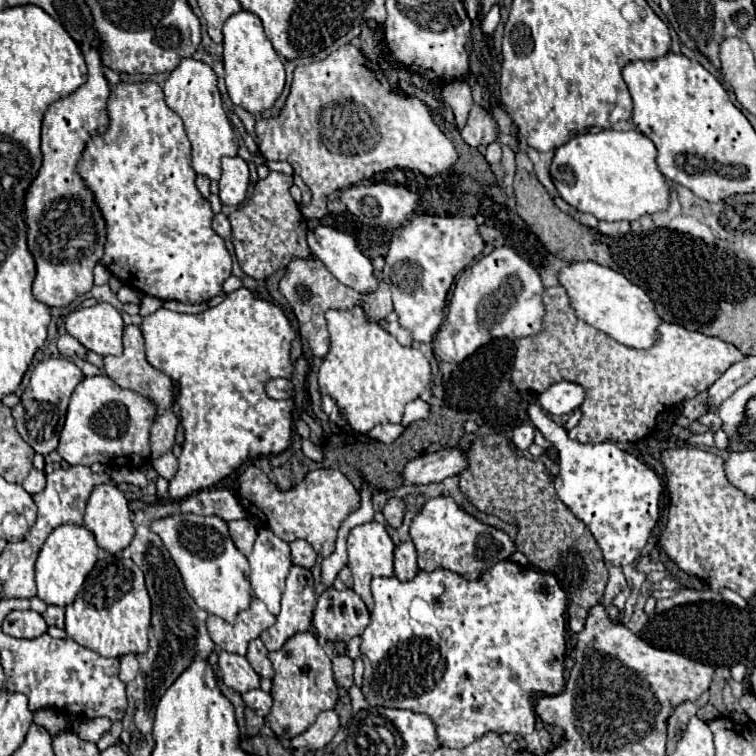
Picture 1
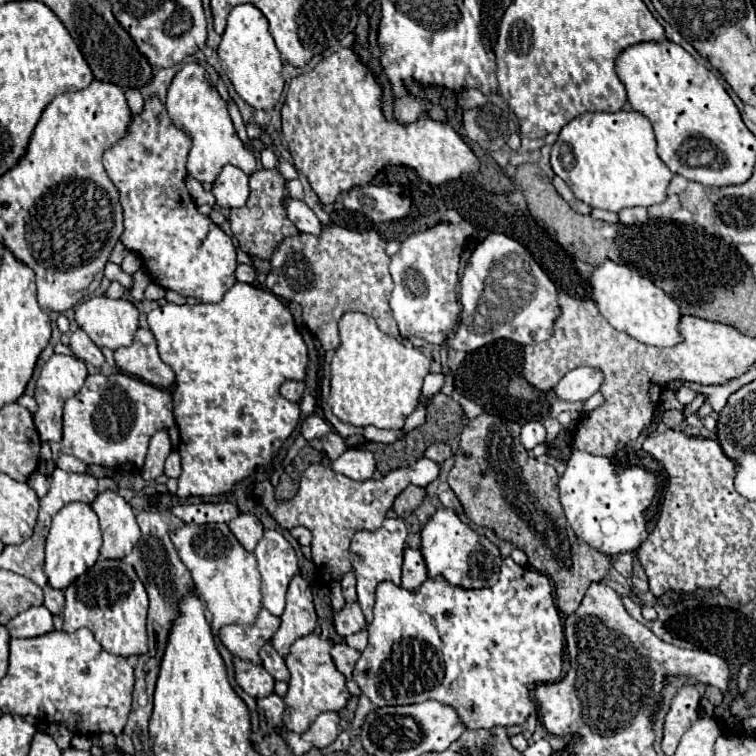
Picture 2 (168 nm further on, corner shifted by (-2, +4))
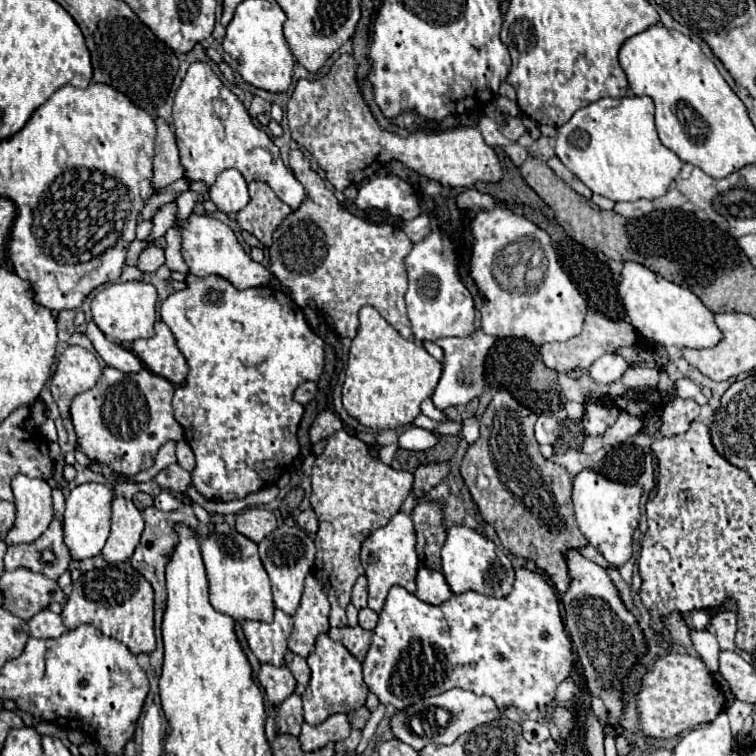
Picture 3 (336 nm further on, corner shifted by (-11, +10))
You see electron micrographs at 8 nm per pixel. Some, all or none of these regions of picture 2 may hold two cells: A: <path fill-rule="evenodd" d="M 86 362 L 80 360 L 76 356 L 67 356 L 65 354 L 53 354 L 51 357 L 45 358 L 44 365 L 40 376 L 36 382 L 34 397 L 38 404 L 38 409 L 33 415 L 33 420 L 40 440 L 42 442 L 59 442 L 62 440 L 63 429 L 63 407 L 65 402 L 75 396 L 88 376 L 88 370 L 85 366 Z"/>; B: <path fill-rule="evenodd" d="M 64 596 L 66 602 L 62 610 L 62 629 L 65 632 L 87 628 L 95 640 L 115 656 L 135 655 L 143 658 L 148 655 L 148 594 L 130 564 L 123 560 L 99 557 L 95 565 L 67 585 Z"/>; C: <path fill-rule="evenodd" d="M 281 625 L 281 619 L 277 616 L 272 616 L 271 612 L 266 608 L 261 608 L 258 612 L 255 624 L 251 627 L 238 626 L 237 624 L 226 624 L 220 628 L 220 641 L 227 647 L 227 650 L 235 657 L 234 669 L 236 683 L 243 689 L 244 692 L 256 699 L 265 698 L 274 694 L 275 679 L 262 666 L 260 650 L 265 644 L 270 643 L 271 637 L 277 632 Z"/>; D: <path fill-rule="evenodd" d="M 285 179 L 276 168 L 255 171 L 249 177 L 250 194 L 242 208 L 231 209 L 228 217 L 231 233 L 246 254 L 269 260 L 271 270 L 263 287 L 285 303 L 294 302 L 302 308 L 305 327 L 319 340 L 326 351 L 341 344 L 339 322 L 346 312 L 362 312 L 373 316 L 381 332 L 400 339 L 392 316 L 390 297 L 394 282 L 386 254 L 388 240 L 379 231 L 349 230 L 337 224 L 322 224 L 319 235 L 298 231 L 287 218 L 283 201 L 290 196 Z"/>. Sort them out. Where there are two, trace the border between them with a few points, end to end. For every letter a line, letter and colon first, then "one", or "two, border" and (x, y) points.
A: one
B: one
C: two, border (235, 657), (247, 659), (261, 665)
D: two, border (298, 232), (281, 239), (275, 245), (270, 255), (270, 260)

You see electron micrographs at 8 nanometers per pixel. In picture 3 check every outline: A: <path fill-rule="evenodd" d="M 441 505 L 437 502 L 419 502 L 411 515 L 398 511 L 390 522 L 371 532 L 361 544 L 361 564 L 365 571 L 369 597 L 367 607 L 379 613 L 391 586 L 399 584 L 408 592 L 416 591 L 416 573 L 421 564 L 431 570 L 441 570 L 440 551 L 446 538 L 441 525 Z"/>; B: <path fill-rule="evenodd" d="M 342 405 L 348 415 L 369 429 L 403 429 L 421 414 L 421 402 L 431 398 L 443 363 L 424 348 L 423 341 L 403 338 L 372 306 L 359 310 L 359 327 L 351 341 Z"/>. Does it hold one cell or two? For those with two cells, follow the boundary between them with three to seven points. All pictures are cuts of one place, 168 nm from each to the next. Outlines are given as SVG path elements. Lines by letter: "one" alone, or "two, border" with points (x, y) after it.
A: two, border (411, 515), (416, 540), (415, 550), (421, 563)
B: one

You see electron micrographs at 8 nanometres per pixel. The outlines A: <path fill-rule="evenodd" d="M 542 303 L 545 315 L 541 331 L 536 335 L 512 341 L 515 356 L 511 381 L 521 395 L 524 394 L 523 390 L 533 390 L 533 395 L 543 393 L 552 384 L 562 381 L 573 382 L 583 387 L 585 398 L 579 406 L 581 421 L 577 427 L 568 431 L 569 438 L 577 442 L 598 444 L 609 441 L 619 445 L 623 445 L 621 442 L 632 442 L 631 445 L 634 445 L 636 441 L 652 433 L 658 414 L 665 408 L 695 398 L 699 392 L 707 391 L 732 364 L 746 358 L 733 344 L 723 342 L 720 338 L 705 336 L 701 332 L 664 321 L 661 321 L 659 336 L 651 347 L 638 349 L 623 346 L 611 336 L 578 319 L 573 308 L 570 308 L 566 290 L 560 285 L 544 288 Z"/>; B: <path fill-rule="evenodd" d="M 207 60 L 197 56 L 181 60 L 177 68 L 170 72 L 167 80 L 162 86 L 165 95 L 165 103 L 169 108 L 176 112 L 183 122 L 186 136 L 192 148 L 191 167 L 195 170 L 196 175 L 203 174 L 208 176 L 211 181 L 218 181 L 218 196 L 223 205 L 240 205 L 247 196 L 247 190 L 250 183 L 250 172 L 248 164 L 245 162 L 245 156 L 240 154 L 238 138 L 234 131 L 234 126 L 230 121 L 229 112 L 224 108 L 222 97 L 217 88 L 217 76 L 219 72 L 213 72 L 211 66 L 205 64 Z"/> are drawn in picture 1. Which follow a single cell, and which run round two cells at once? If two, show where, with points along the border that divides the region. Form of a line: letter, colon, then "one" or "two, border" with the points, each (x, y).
A: one
B: two, border (239, 154), (233, 156), (225, 155), (220, 160), (221, 173), (218, 180)

